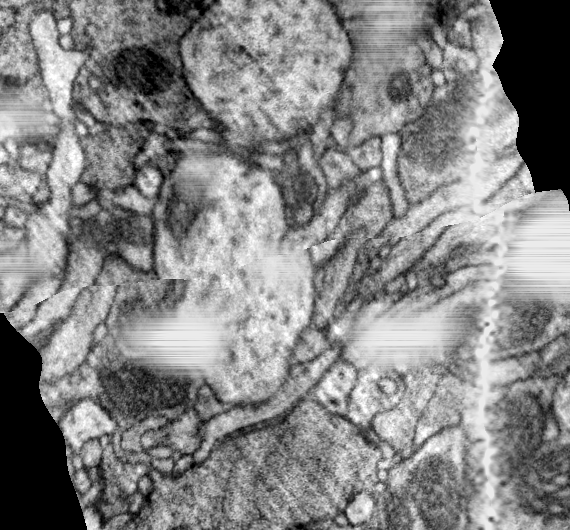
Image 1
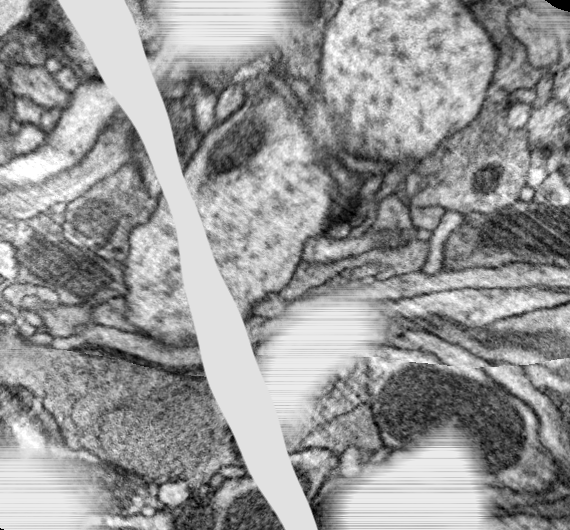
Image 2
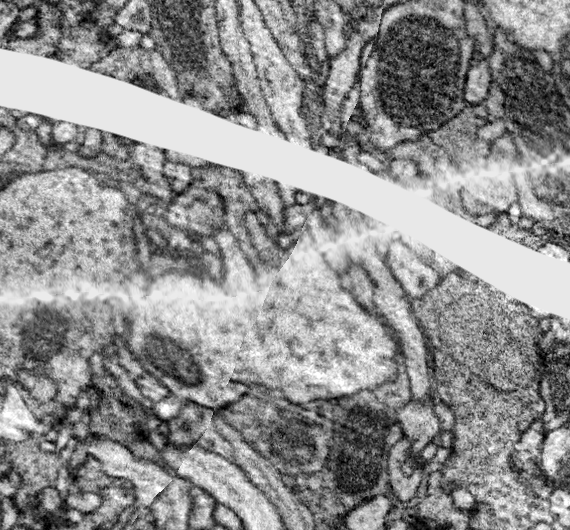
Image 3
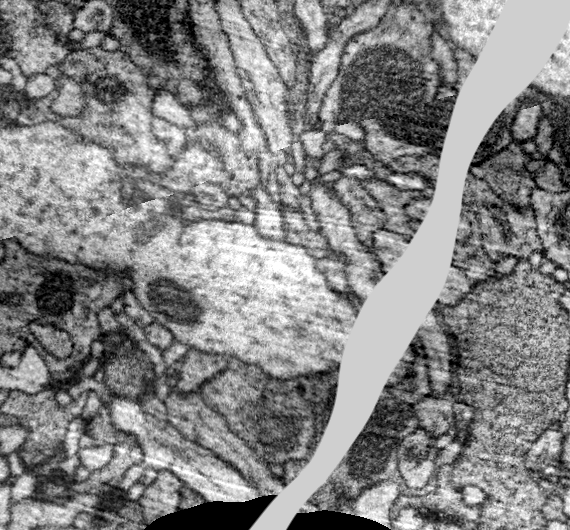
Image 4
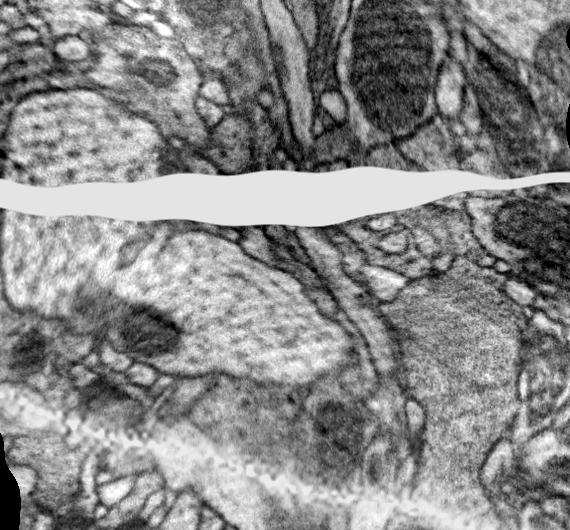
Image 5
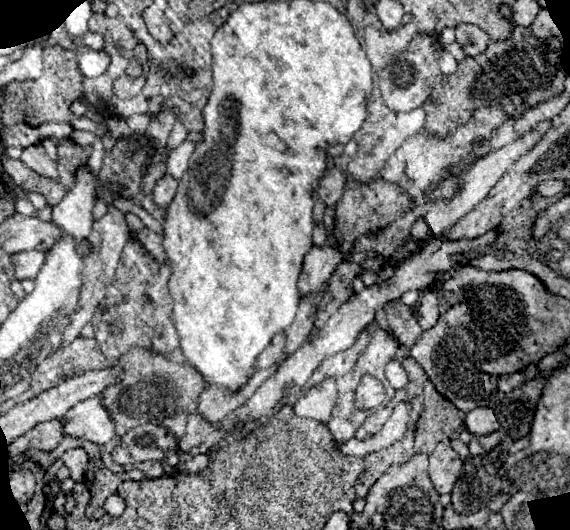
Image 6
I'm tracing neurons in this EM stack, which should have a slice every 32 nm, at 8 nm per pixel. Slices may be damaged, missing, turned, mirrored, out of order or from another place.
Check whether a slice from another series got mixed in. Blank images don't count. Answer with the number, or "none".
none

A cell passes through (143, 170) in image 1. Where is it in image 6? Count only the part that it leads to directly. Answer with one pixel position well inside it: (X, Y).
(165, 189)

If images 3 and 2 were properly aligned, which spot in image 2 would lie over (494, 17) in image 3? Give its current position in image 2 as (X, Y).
(496, 517)

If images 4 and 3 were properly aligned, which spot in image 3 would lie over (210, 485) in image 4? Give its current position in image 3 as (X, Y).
(222, 486)

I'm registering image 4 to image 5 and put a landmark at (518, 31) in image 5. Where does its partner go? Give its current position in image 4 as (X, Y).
(560, 69)

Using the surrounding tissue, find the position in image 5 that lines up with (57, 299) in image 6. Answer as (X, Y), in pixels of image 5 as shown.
(251, 507)

